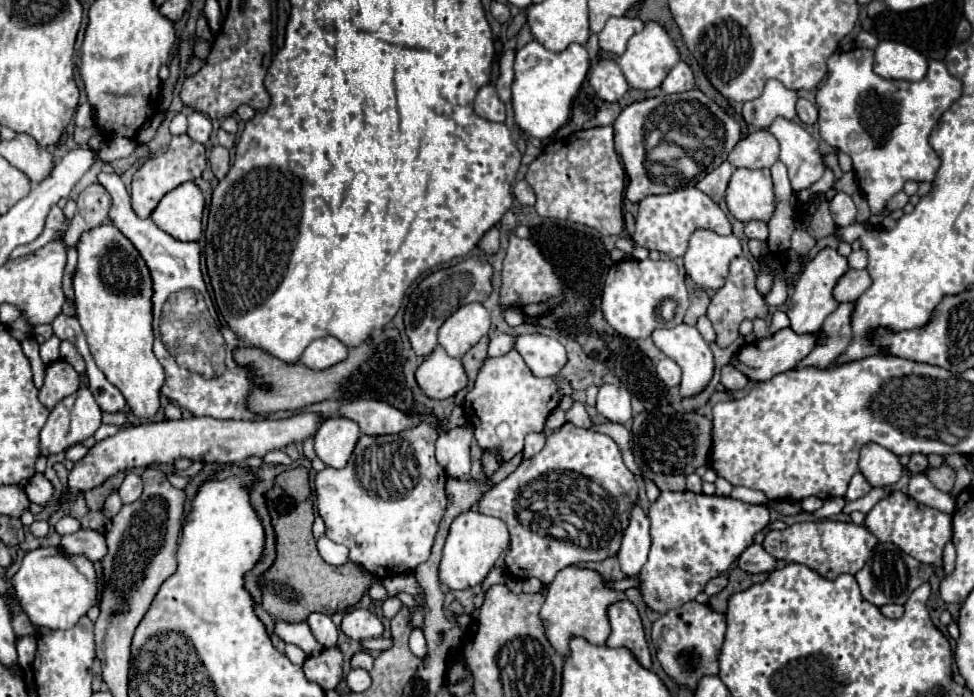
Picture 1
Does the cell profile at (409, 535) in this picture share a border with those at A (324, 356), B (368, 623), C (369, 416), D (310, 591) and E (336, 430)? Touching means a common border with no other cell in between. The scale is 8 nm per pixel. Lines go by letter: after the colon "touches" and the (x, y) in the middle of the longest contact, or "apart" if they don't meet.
A: apart
B: apart
C: touches (389, 433)
D: touches (364, 568)
E: touches (348, 459)

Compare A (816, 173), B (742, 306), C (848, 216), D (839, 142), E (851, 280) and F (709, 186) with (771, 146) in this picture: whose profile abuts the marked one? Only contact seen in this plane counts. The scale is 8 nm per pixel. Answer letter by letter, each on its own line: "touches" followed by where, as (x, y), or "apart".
A: touches (777, 141)
B: apart
C: apart
D: apart
E: apart
F: touches (731, 164)

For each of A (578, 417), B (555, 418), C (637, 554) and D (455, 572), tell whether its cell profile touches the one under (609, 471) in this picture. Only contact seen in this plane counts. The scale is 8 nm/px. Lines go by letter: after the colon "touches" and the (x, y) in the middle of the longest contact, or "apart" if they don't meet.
A: touches (577, 426)
B: touches (557, 428)
C: touches (625, 528)
D: touches (497, 517)

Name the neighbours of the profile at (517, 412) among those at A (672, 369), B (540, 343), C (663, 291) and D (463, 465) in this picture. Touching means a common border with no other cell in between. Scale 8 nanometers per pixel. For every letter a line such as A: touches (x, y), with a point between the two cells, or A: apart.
A: apart
B: touches (529, 367)
C: apart
D: touches (472, 430)

